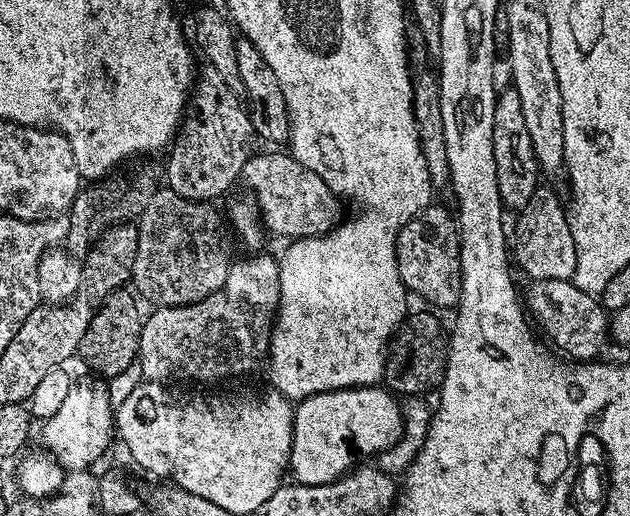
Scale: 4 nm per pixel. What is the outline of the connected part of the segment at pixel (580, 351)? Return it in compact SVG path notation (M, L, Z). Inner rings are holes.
M568 279L534 280L529 286L527 301L525 297L526 306L556 344L553 345L564 356L575 361L598 358L610 338L610 316L602 302L583 289L577 289L575 283Z

